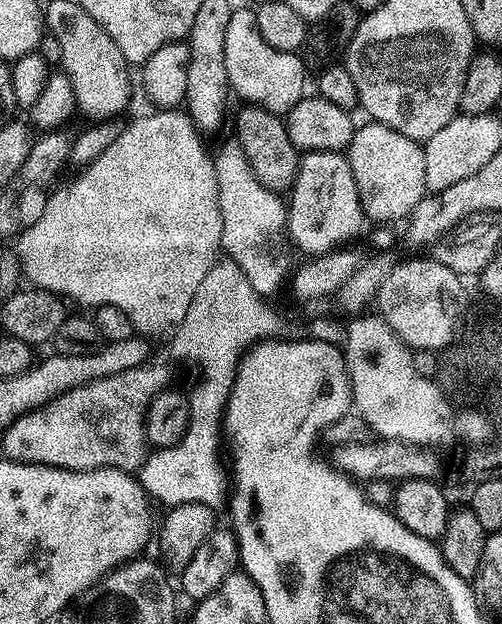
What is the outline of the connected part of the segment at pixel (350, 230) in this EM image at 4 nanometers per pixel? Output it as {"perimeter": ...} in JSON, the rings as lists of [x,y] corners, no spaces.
{"perimeter":[[[314,150],[305,153],[300,160],[296,173],[296,182],[292,185],[287,207],[287,237],[291,245],[300,249],[304,256],[323,256],[333,251],[347,247],[351,238],[360,234],[360,229],[366,225],[364,209],[358,196],[358,184],[354,180],[354,172],[350,168],[347,157],[335,150]]]}

